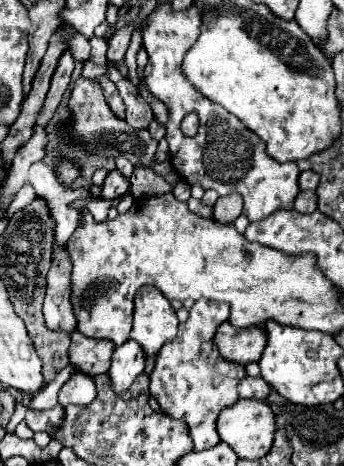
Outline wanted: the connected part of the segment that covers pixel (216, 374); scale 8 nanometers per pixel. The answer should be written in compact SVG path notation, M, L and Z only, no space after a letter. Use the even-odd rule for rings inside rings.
M205 298L197 300L189 310L189 320L179 326L177 336L163 346L157 354L155 368L151 372L151 396L165 408L167 416L183 420L189 426L195 448L207 450L219 442L215 430L215 420L221 408L231 406L239 400L237 384L245 376L243 364L235 364L219 358L219 352L213 348L213 334L221 322L229 318L229 306L219 302L209 302Z

